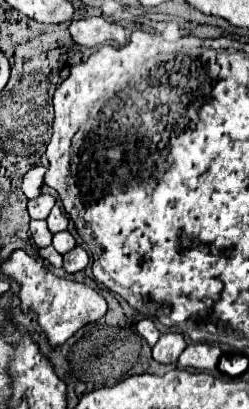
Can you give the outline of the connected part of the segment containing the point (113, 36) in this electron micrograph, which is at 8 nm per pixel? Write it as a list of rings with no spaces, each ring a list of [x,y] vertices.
[[[82,18],[70,24],[70,34],[76,44],[94,48],[102,44],[122,46],[126,42],[124,28],[116,22],[108,22],[104,18]]]

